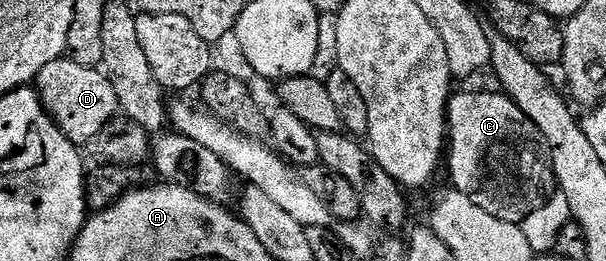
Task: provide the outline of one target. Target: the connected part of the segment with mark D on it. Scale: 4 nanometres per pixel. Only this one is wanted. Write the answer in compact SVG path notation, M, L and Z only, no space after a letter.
M69 56L53 60L53 64L41 68L37 89L47 115L61 128L65 137L80 148L86 147L87 142L120 113L117 92L113 92L113 84L109 84L102 69L82 66Z

